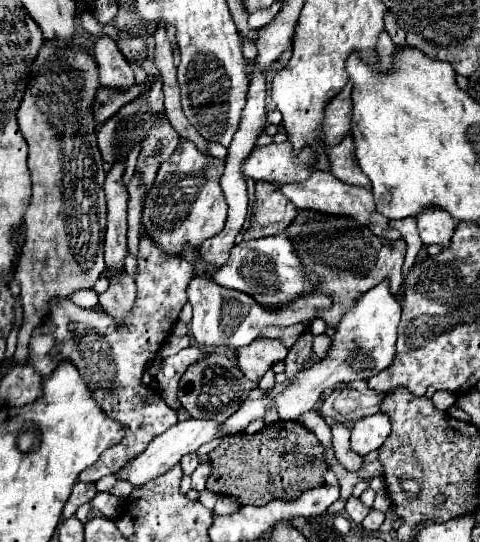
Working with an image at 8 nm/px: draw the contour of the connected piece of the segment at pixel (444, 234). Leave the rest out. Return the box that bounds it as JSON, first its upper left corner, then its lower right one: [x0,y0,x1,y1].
[416,208,456,248]

